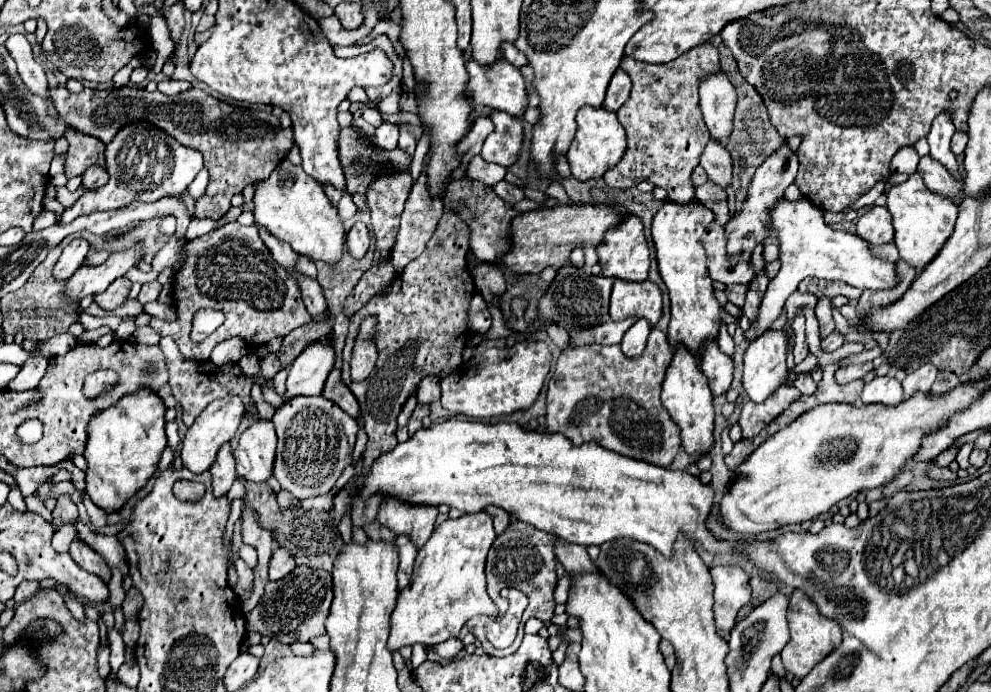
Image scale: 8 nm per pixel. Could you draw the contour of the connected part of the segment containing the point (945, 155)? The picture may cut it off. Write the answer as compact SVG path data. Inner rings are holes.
M941 112L933 124L931 124L931 130L927 134L927 140L929 140L930 156L933 156L937 162L941 162L949 174L953 174L955 180L961 180L963 174L959 172L957 168L957 158L951 148L949 148L949 142L951 142L951 136L955 132L955 126L953 126L953 120L951 120L951 114L949 112Z

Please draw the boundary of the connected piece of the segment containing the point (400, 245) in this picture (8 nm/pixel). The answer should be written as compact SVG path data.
M421 172L419 180L413 184L405 210L401 214L401 226L397 234L397 242L393 246L393 266L401 272L407 262L417 258L429 242L431 234L437 228L439 218L443 216L441 198L432 198L429 186L425 186L425 172Z

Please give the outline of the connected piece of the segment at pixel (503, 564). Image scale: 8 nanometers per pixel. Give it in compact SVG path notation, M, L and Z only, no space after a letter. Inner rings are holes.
M513 518L509 528L501 536L497 536L497 540L493 542L493 546L489 550L489 556L487 556L487 568L485 568L489 596L491 598L499 598L499 592L503 588L513 586L513 588L519 588L521 592L527 594L529 606L527 606L527 610L523 614L523 624L519 626L519 634L517 634L515 642L505 650L495 648L483 636L483 616L471 618L467 622L469 630L479 638L481 646L483 646L483 650L487 654L491 654L491 656L509 656L509 654L513 654L519 648L519 644L521 644L521 640L525 636L523 626L525 626L527 618L535 616L535 618L539 618L543 622L551 620L553 610L555 610L555 586L557 586L557 572L555 572L555 542L557 540L559 540L557 536L545 534L545 532L541 532L541 530L537 530L537 528L533 528L533 526L525 524L525 522L517 522L517 518Z

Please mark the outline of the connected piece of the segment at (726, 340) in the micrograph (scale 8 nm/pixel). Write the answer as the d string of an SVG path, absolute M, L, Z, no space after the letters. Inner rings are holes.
M721 322L721 330L719 330L719 336L717 336L717 344L719 344L719 348L725 352L725 354L729 354L729 356L733 356L733 338L729 336L729 332L727 332L727 326L725 326L725 322Z

